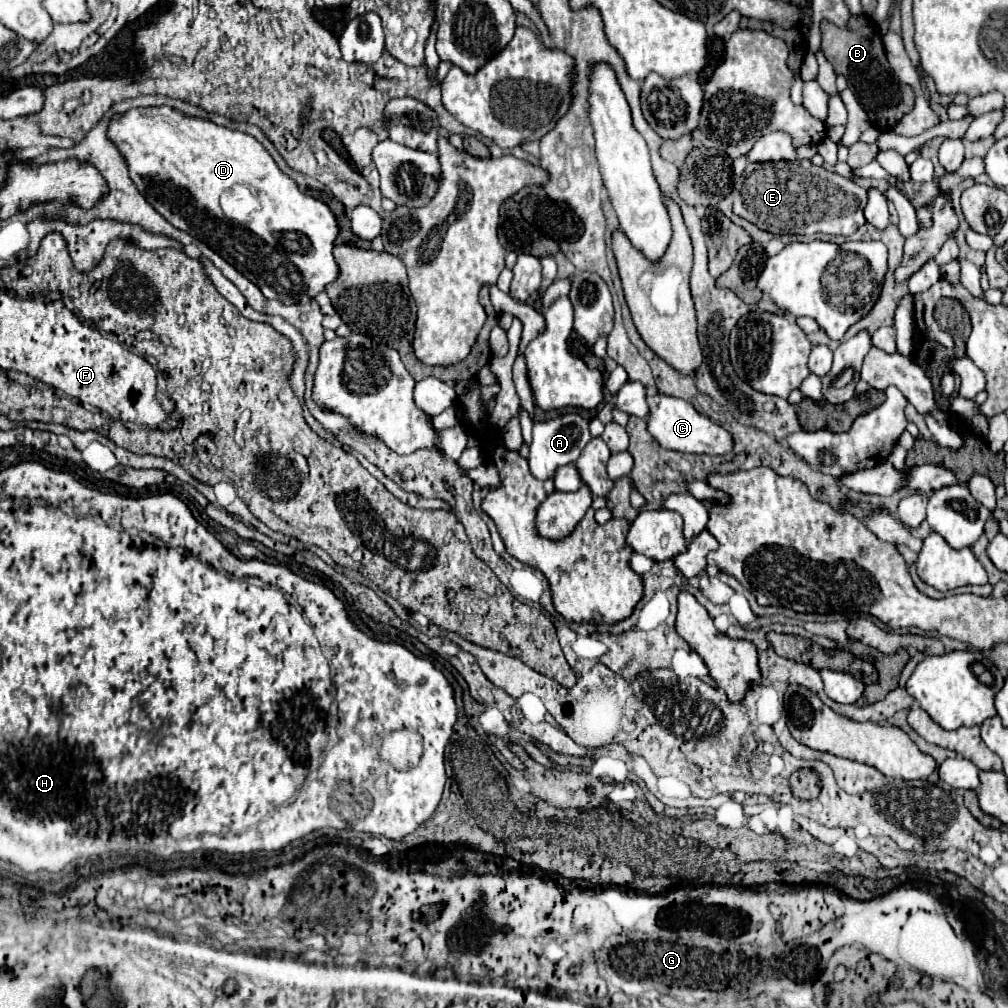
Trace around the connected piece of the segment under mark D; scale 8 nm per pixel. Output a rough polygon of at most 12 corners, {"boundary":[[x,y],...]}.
{"boundary":[[168,106],[108,136],[266,298],[340,276],[336,216],[256,138]]}

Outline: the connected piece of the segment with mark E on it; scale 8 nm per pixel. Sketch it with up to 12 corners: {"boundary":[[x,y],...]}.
{"boundary":[[752,162],[734,214],[772,234],[852,236],[866,190],[810,164]]}

